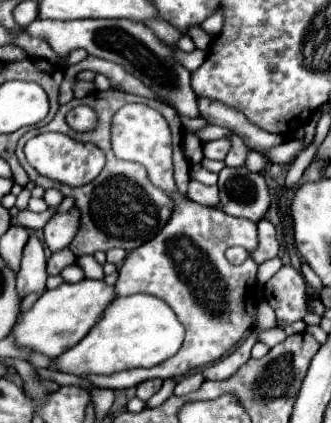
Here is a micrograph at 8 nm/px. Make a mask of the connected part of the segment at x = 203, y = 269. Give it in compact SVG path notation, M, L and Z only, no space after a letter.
M177 196L167 226L125 258L115 288L119 296L143 292L167 302L187 330L181 350L155 368L133 368L111 376L87 374L83 378L97 388L133 388L153 378L179 378L223 358L253 328L257 312L257 264L249 258L241 266L233 266L225 258L225 250L241 246L251 252L257 244L255 228L257 224L247 218L233 218L217 208Z

